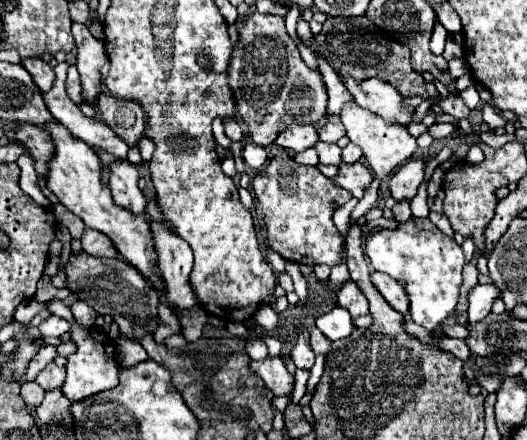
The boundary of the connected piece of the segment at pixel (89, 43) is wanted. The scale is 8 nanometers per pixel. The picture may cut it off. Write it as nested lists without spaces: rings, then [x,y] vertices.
[[[72,23],[72,35],[78,47],[76,67],[80,71],[80,81],[82,81],[82,99],[84,103],[94,103],[96,95],[100,95],[102,91],[100,67],[108,61],[104,43],[98,41],[82,23]]]

